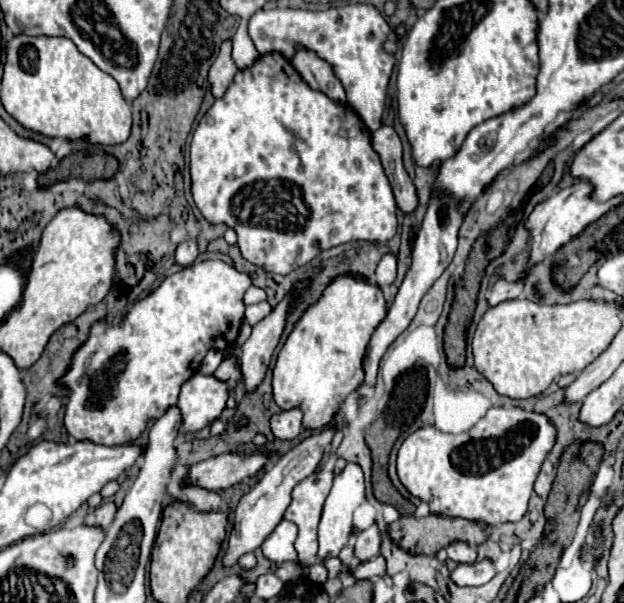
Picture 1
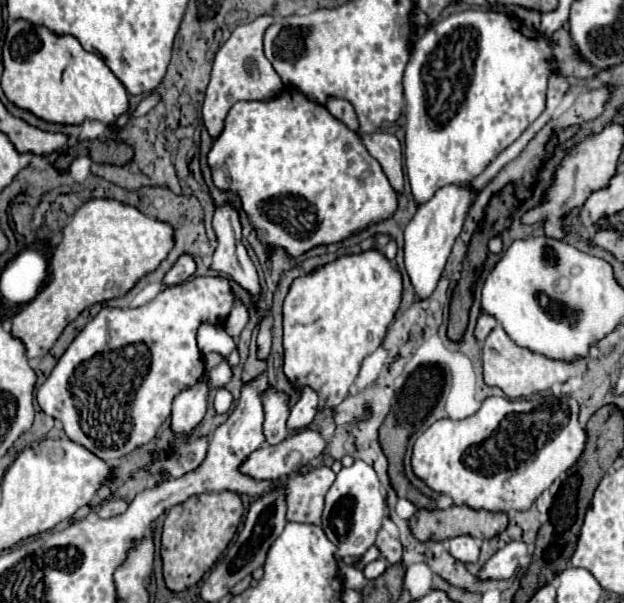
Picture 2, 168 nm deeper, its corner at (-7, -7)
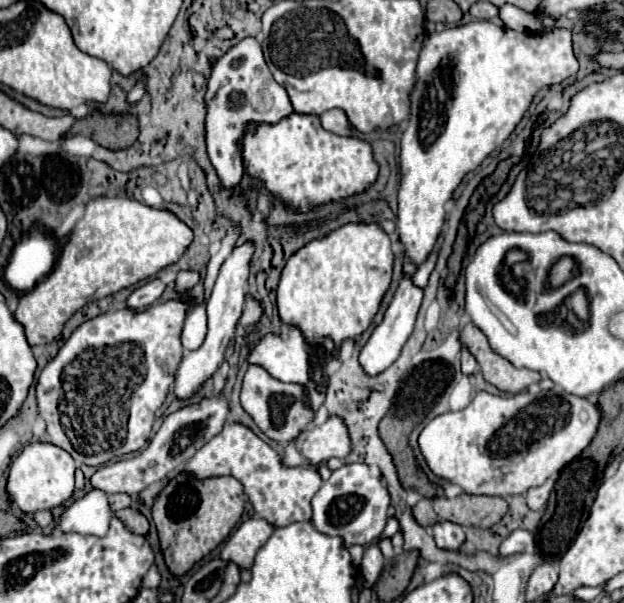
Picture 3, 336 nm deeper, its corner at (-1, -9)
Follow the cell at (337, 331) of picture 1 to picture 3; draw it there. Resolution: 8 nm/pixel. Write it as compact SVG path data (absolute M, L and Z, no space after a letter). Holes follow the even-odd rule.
M349 222L323 238L315 238L303 248L299 248L281 272L277 288L277 308L285 324L301 328L309 344L317 344L317 338L333 338L337 348L345 338L355 338L365 332L379 310L381 298L391 284L393 272L393 250L389 234L375 222Z

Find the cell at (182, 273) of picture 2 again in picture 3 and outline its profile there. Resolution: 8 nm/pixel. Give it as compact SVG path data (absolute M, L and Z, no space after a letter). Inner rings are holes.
M155 278L131 292L131 296L127 298L127 308L135 310L135 312L145 312L147 308L151 308L159 300L163 290L165 290L165 284Z

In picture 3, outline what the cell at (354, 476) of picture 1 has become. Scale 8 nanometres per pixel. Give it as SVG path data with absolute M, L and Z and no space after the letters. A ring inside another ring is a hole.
M345 464L339 470L333 470L331 478L323 482L319 492L313 496L313 526L327 536L341 536L345 546L373 544L385 524L387 524L387 508L391 504L389 490L383 478L375 478L369 472L367 464Z

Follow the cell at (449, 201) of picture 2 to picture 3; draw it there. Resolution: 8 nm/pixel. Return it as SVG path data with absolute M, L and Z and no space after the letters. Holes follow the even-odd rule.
M403 276L391 304L387 306L387 310L383 314L381 324L375 326L369 340L365 342L365 346L359 352L359 364L361 364L361 368L367 376L377 376L377 374L385 372L399 358L403 344L407 342L407 338L413 332L413 324L415 324L415 318L417 318L417 312L419 312L419 306L421 306L421 298L423 298L423 290L413 286L409 276Z

